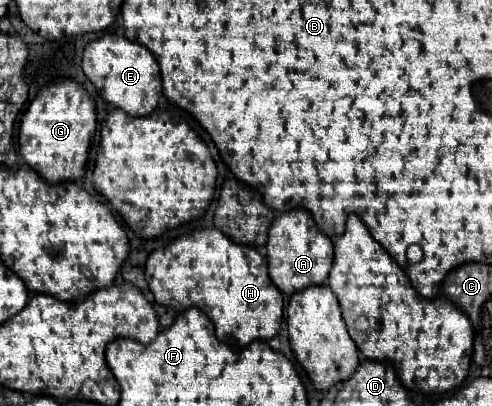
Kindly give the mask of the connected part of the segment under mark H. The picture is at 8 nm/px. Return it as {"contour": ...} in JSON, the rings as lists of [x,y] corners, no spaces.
{"contour":[[[202,228],[186,238],[174,240],[166,250],[154,250],[146,260],[144,276],[158,304],[172,308],[178,314],[188,308],[198,308],[214,322],[218,340],[232,350],[242,350],[254,340],[270,340],[280,332],[282,294],[268,276],[266,258],[252,246],[238,246],[230,242],[220,230]]]}

